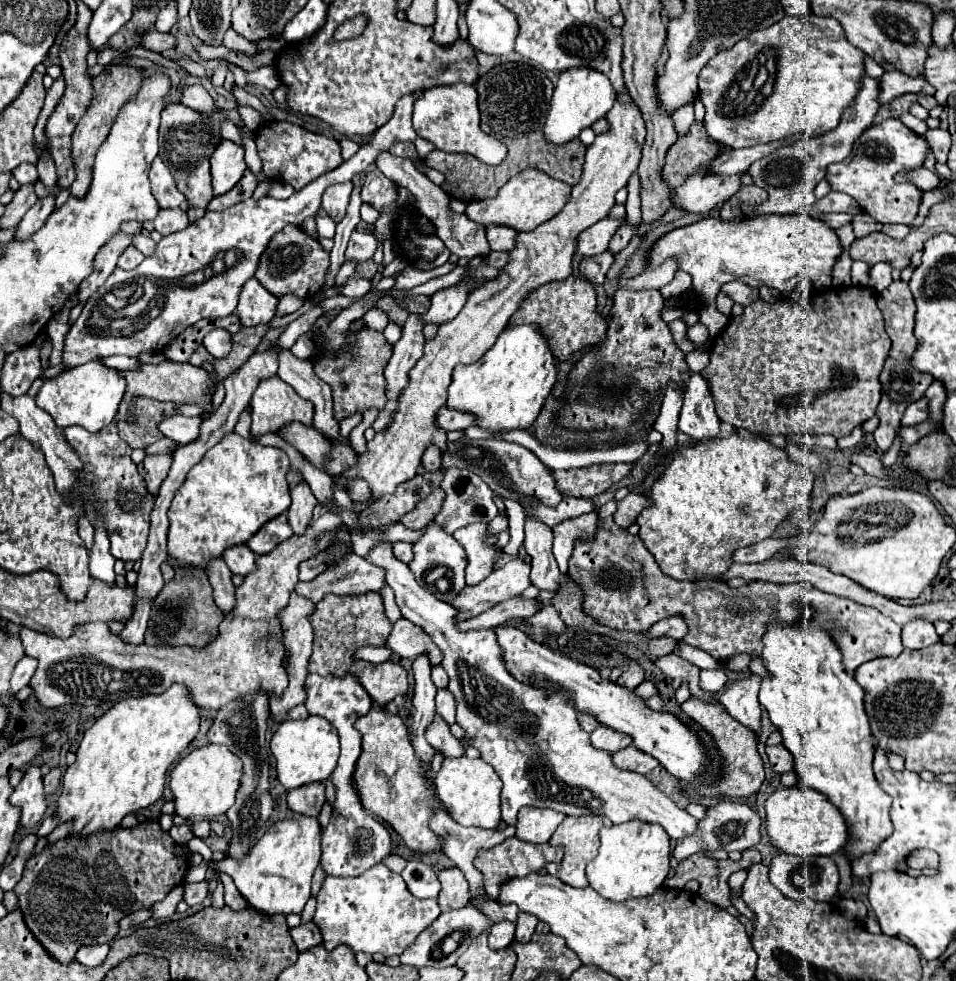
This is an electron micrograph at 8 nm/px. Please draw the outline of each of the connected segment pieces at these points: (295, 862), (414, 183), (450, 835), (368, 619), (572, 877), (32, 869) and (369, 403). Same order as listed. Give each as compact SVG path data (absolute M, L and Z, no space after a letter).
M294 815L292 819L284 819L274 823L264 837L250 849L250 857L242 861L236 859L222 859L222 861L209 862L210 870L220 869L228 873L242 897L248 901L250 907L262 913L302 913L306 901L310 899L310 881L320 863L320 841L322 841L322 827L318 817L308 815Z
M380 155L378 157L378 163L376 167L388 177L392 179L394 183L398 183L400 187L408 189L408 193L416 199L416 209L430 217L430 221L434 223L436 227L436 235L444 241L444 245L450 249L450 253L456 253L458 257L466 257L466 259L472 259L476 257L476 253L490 253L490 247L488 247L488 241L486 241L486 227L480 225L480 223L474 223L472 219L468 219L464 213L454 213L450 209L450 201L448 201L448 195L436 185L432 183L426 175L422 175L420 171L416 171L412 159L406 159L406 157L396 157L396 155Z
M442 809L436 811L436 817L430 821L430 827L442 837L442 853L446 853L466 875L472 895L482 891L482 873L472 863L478 849L494 847L496 843L502 843L506 837L512 837L516 833L514 827L506 827L504 831L462 827L452 821Z
M328 593L320 601L320 627L316 627L314 651L310 657L310 673L318 675L346 675L350 665L356 661L356 649L364 645L384 647L386 637L392 631L392 621L384 613L384 603L380 593L364 595L334 595Z
M566 817L550 839L552 845L564 845L564 859L560 863L548 863L546 865L548 873L552 873L554 877L558 877L560 881L572 887L586 887L588 879L586 879L584 869L598 855L598 847L600 847L598 831L600 827L606 827L606 825L612 825L608 817Z
M146 821L130 829L96 831L86 837L66 837L52 845L46 845L38 855L34 855L24 869L20 883L14 887L18 895L18 907L24 913L26 925L34 931L34 937L58 959L60 963L70 963L82 945L110 943L118 933L118 921L140 909L150 909L154 903L162 901L176 885L182 885L190 869L186 855L174 853L174 839L170 833L162 831L158 823Z
M364 327L362 331L354 331L354 333L346 331L344 335L346 335L346 341L348 337L352 337L352 343L344 341L344 345L336 353L324 351L324 353L318 353L314 359L316 375L332 387L336 421L342 421L354 413L364 413L372 407L382 411L388 401L384 367L392 355L390 343L384 339L380 331L374 331L370 327Z

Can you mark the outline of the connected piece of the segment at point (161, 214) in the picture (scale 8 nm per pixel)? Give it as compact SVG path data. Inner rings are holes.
M160 209L154 219L154 227L160 235L170 235L188 227L188 215L182 209Z

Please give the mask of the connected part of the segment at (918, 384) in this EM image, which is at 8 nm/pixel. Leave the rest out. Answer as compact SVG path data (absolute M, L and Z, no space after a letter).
M898 279L898 281L892 281L892 285L888 289L884 289L882 293L878 293L878 309L882 311L884 315L884 321L886 321L886 333L892 341L892 349L886 357L886 363L884 363L884 369L882 369L882 375L880 375L880 383L882 383L882 401L876 409L876 415L880 417L880 427L874 431L874 439L876 439L876 445L882 449L882 451L888 451L892 447L892 441L896 437L896 429L900 427L900 419L906 411L906 405L918 401L920 397L924 397L924 391L928 389L928 385L934 381L934 377L922 373L922 371L916 371L912 365L910 365L910 359L916 351L916 337L914 337L914 313L916 313L916 303L914 303L914 295L912 291L908 289L908 283Z

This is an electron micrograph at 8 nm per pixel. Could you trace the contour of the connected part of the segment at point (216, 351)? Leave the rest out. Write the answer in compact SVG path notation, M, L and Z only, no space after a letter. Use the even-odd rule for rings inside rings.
M212 329L204 337L204 347L208 349L208 353L214 359L228 357L228 353L232 351L232 333L226 331L226 329Z

